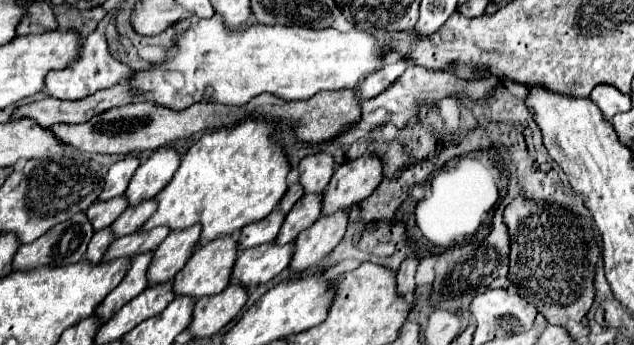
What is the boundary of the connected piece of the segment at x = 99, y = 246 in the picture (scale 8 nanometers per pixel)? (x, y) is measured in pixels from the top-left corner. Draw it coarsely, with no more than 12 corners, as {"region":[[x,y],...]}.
{"region":[[109,228],[95,232],[85,260],[99,264],[115,238]]}

